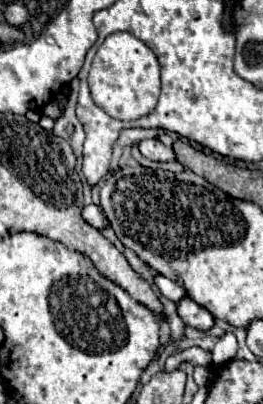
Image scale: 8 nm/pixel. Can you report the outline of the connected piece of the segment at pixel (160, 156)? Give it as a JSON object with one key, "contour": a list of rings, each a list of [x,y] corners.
{"contour":[[[144,139],[144,141],[140,141],[140,153],[142,153],[146,159],[160,161],[160,163],[176,161],[174,149],[162,145],[158,139]]]}

